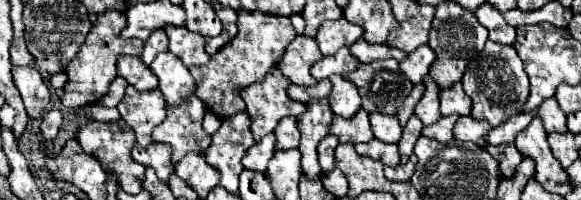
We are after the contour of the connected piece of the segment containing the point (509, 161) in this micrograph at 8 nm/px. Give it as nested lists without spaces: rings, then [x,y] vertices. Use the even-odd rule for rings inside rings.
[[[513,142],[511,144],[499,144],[499,146],[487,144],[485,150],[495,160],[499,160],[499,170],[501,170],[503,178],[509,178],[515,172],[515,166],[521,162],[521,152],[517,150],[517,146]]]

